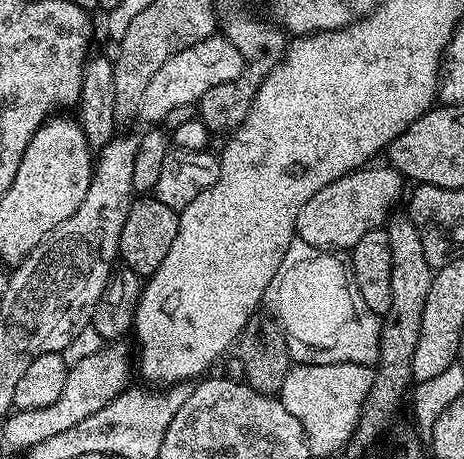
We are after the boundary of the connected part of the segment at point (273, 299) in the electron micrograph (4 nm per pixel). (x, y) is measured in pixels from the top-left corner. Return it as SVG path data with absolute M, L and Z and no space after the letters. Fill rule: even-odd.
M296 238L285 249L285 257L281 261L281 269L269 281L269 289L265 289L262 306L266 314L279 322L279 327L288 340L300 343L303 347L312 347L310 358L316 363L367 363L379 354L380 316L371 314L371 310L361 301L353 290L353 280L349 267L343 263L338 254L322 251L305 241Z

